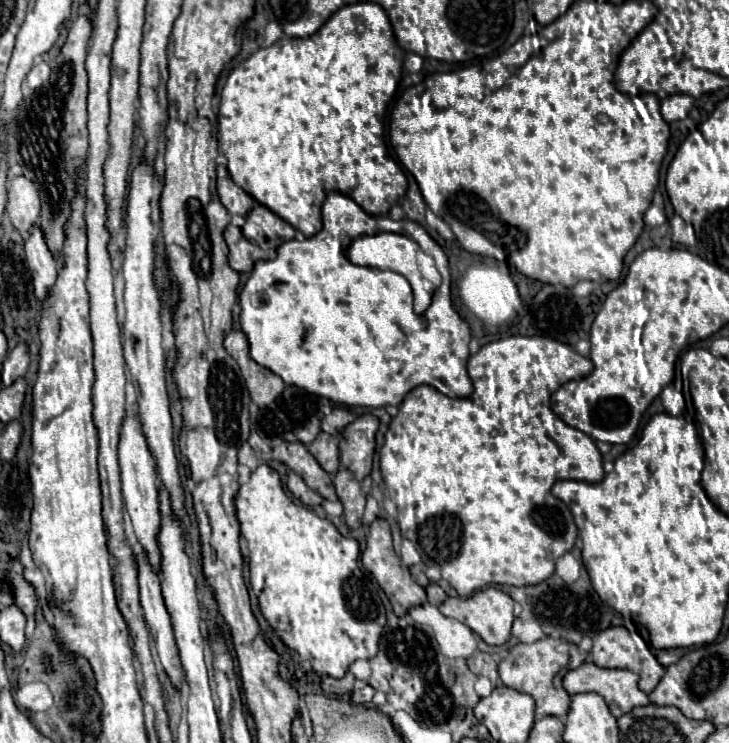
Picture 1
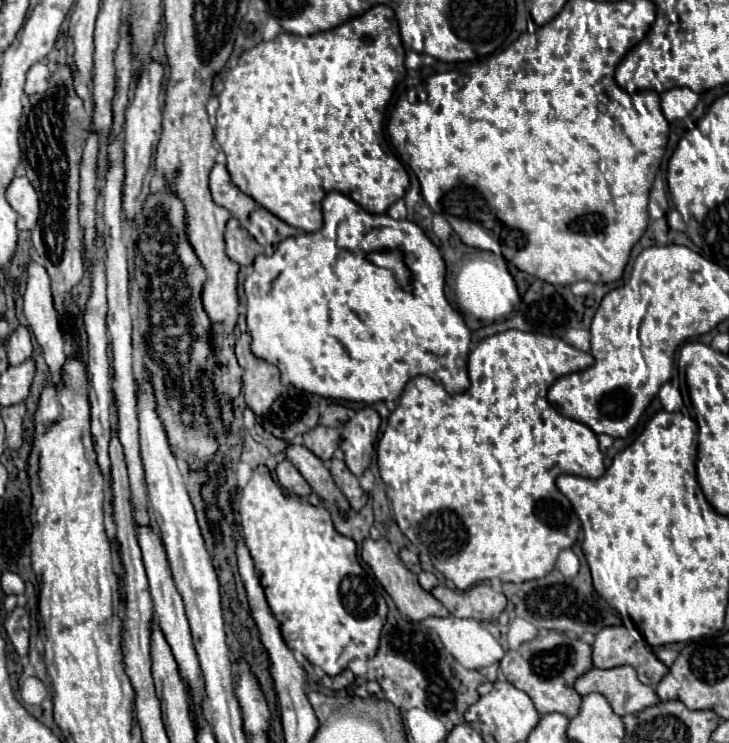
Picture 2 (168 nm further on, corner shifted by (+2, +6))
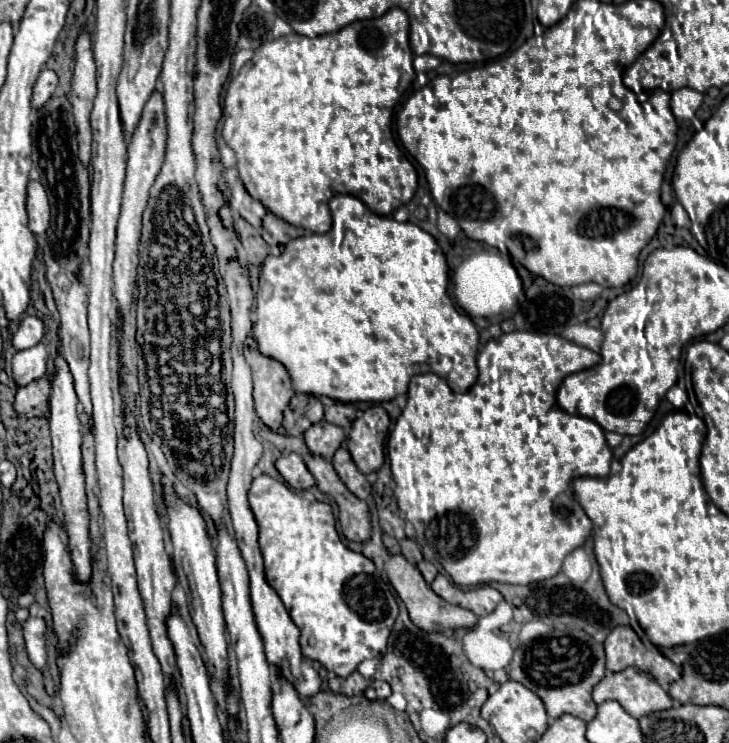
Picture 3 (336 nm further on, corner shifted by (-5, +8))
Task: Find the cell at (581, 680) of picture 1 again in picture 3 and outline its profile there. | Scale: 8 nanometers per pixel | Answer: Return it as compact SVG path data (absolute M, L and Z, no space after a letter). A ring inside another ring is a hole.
M625 668L623 672L617 672L617 674L607 674L593 690L593 700L597 704L601 702L607 702L607 700L617 700L631 716L635 718L641 718L641 716L647 716L651 712L659 712L659 710L667 710L671 708L673 700L671 696L645 672L637 672L637 668Z

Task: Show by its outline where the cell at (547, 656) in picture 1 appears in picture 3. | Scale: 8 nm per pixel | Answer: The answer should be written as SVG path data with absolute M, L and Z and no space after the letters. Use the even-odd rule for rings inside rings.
M553 630L543 638L523 644L515 650L513 662L509 666L509 678L521 682L531 692L535 692L551 718L561 718L563 714L573 714L585 722L593 720L597 714L597 704L591 698L591 690L605 676L605 652L603 644L595 642L583 630L561 632Z

